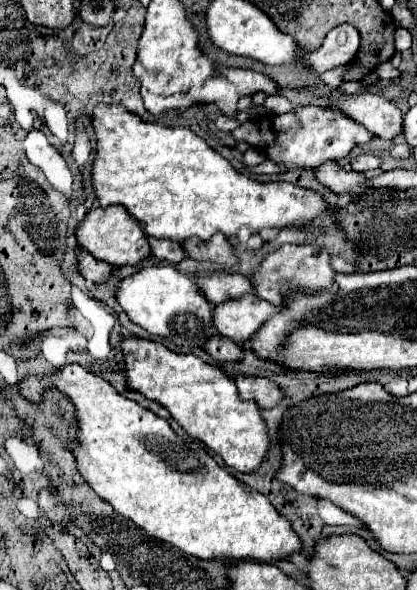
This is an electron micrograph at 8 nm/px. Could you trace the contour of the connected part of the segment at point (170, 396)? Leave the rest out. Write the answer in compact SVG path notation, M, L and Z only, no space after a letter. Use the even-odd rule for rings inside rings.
M125 336L119 342L125 358L125 378L131 390L159 402L179 426L219 454L227 466L239 472L253 472L267 454L269 440L261 410L253 400L241 400L231 376L195 354L177 354L161 342Z

